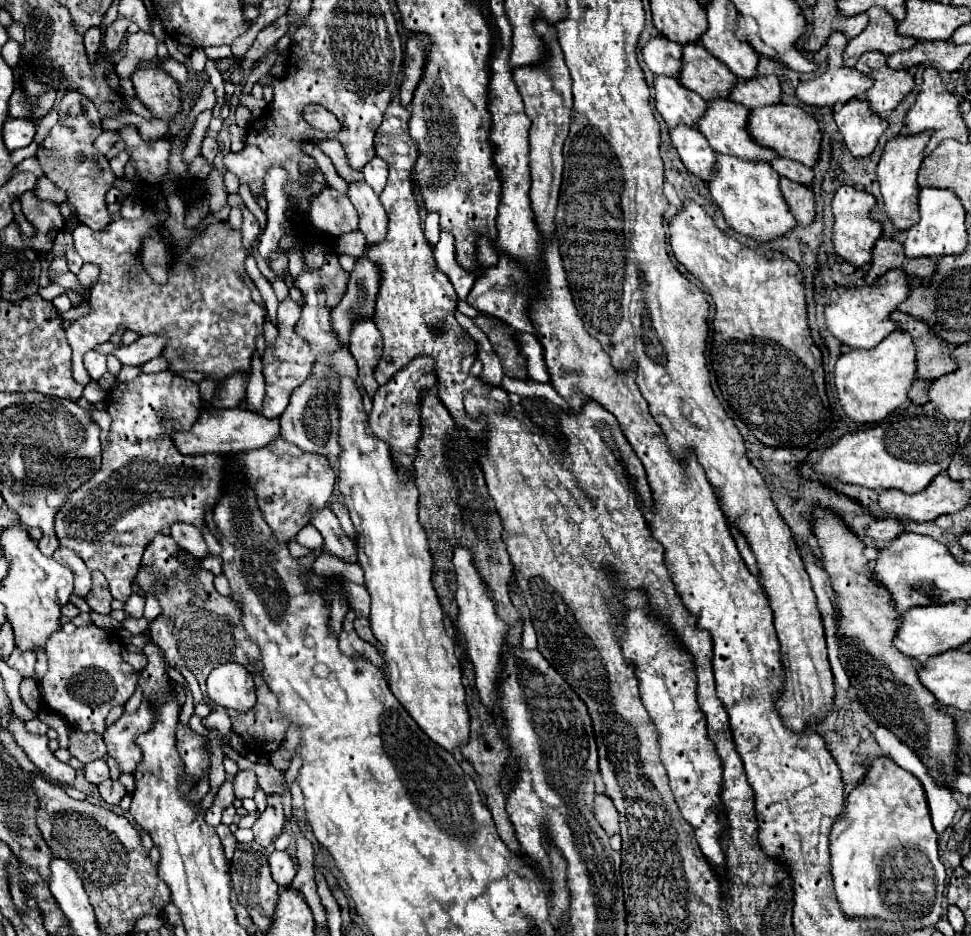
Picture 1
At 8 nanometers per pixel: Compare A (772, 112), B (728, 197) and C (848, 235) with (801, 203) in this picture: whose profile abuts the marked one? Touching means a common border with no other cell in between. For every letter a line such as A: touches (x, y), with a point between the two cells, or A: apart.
A: apart
B: touches (787, 201)
C: apart

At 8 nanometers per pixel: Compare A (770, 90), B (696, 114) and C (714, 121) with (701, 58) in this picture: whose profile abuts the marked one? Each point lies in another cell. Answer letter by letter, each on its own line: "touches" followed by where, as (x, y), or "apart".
A: touches (733, 89)
B: touches (692, 91)
C: touches (717, 98)

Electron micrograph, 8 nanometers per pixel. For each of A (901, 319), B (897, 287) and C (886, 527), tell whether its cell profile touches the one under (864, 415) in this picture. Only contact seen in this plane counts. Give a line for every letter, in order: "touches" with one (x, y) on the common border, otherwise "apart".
A: touches (914, 347)
B: touches (876, 345)
C: apart

